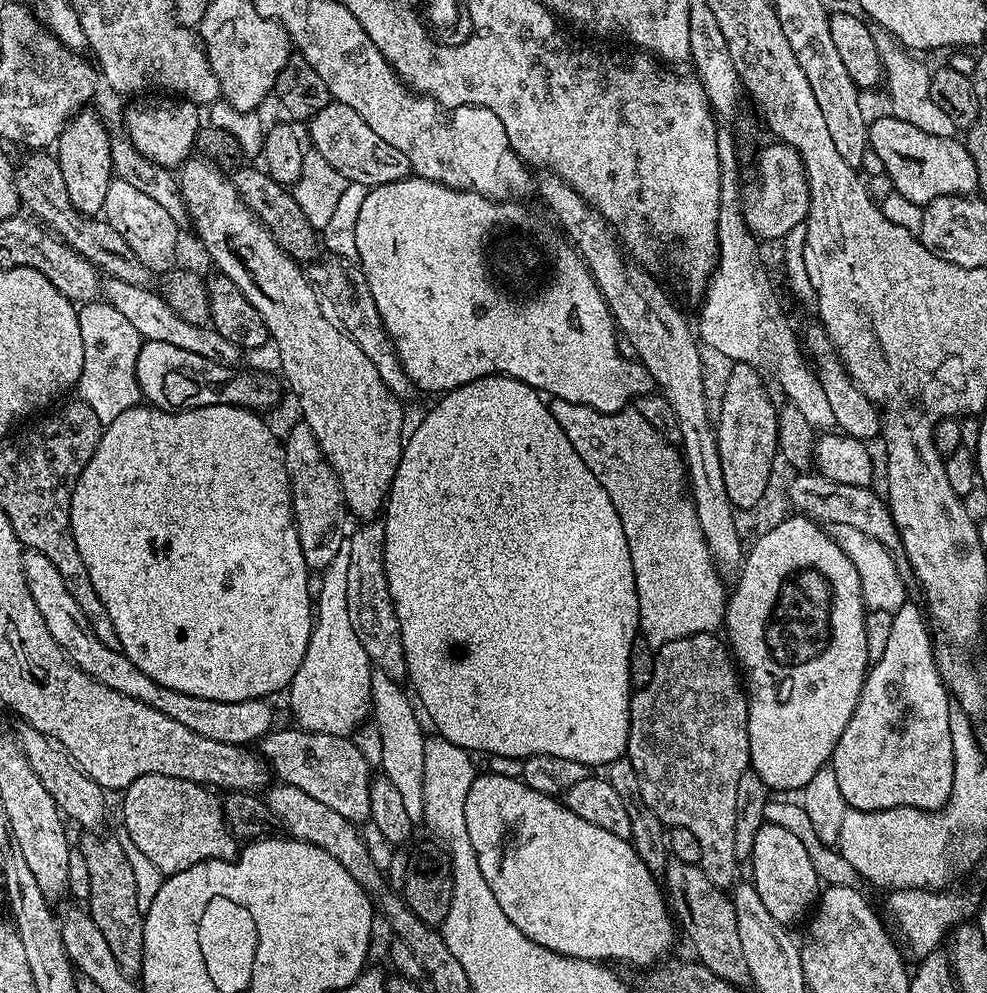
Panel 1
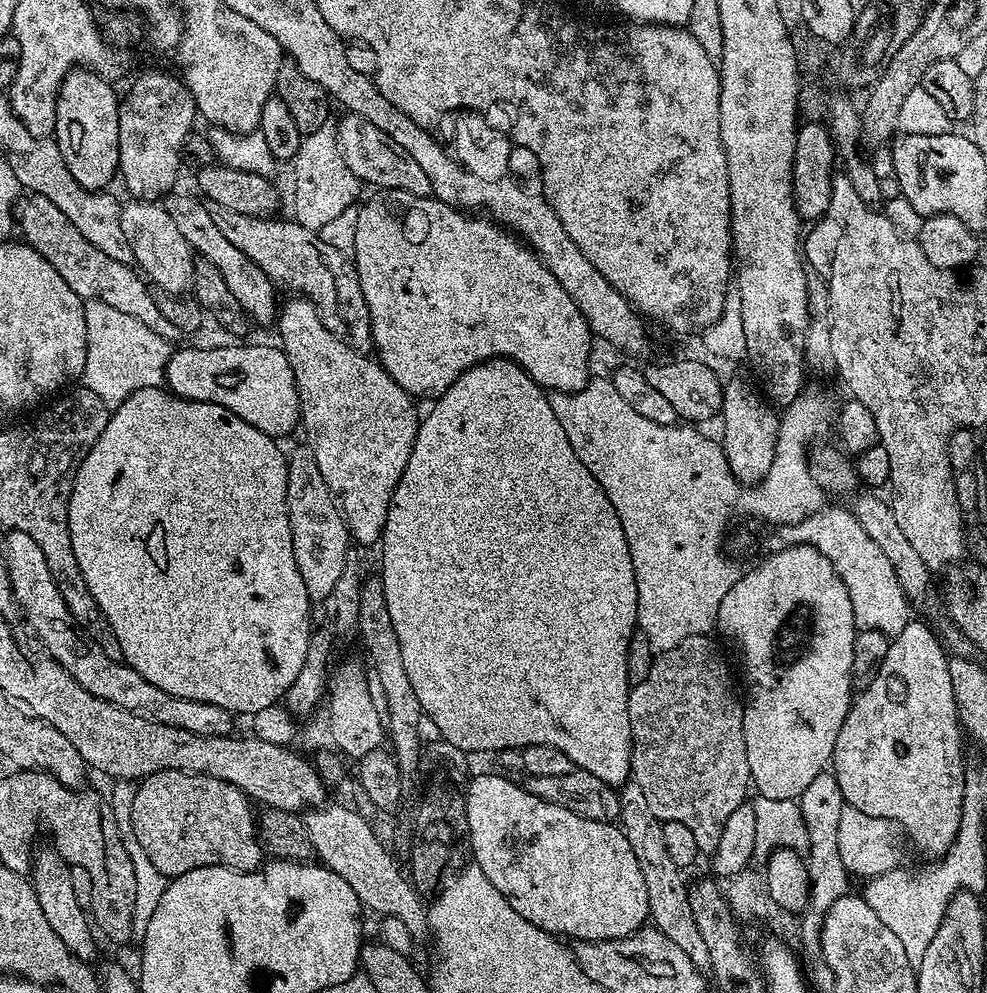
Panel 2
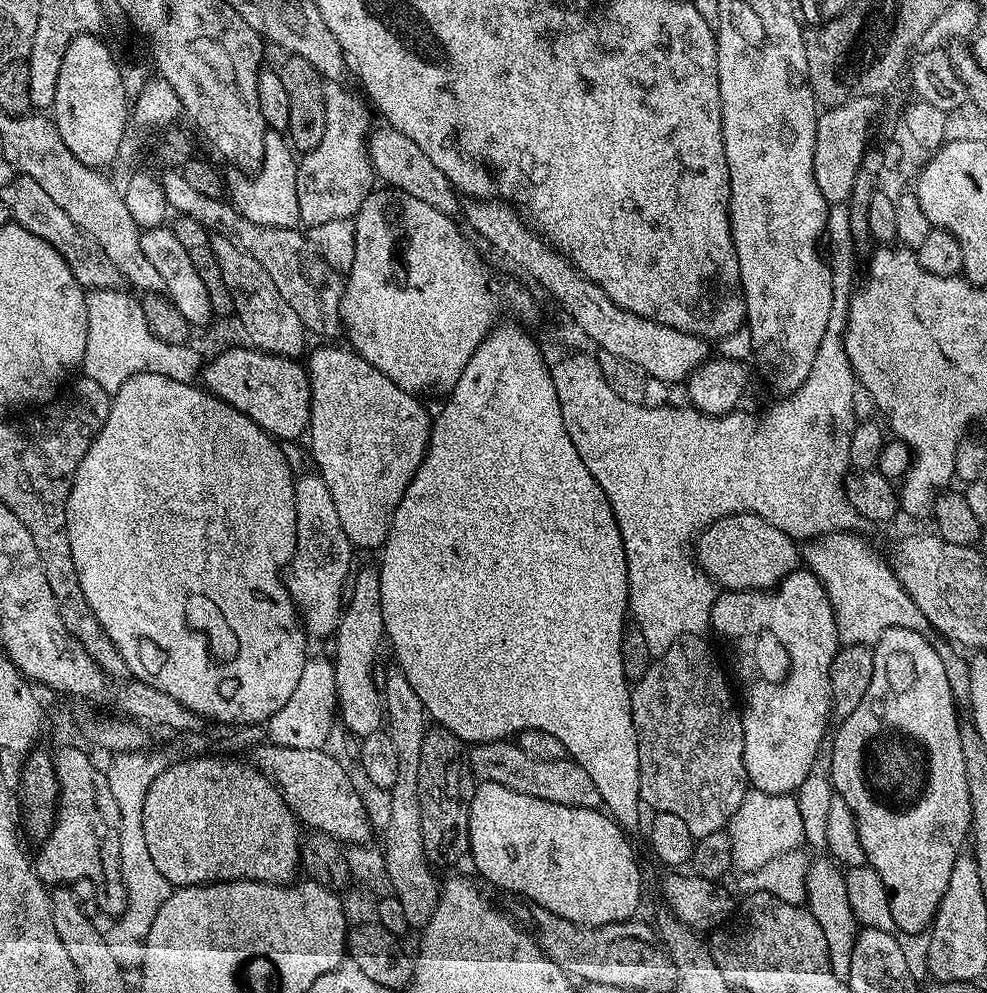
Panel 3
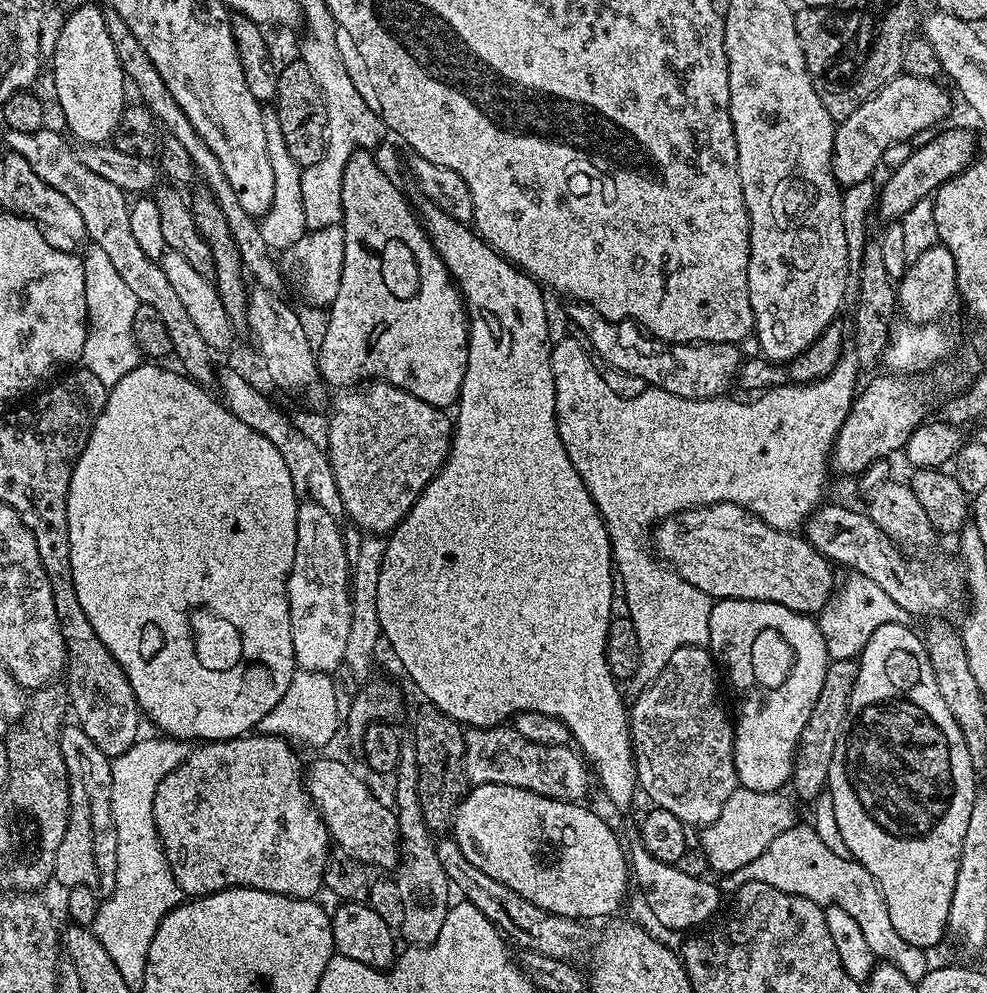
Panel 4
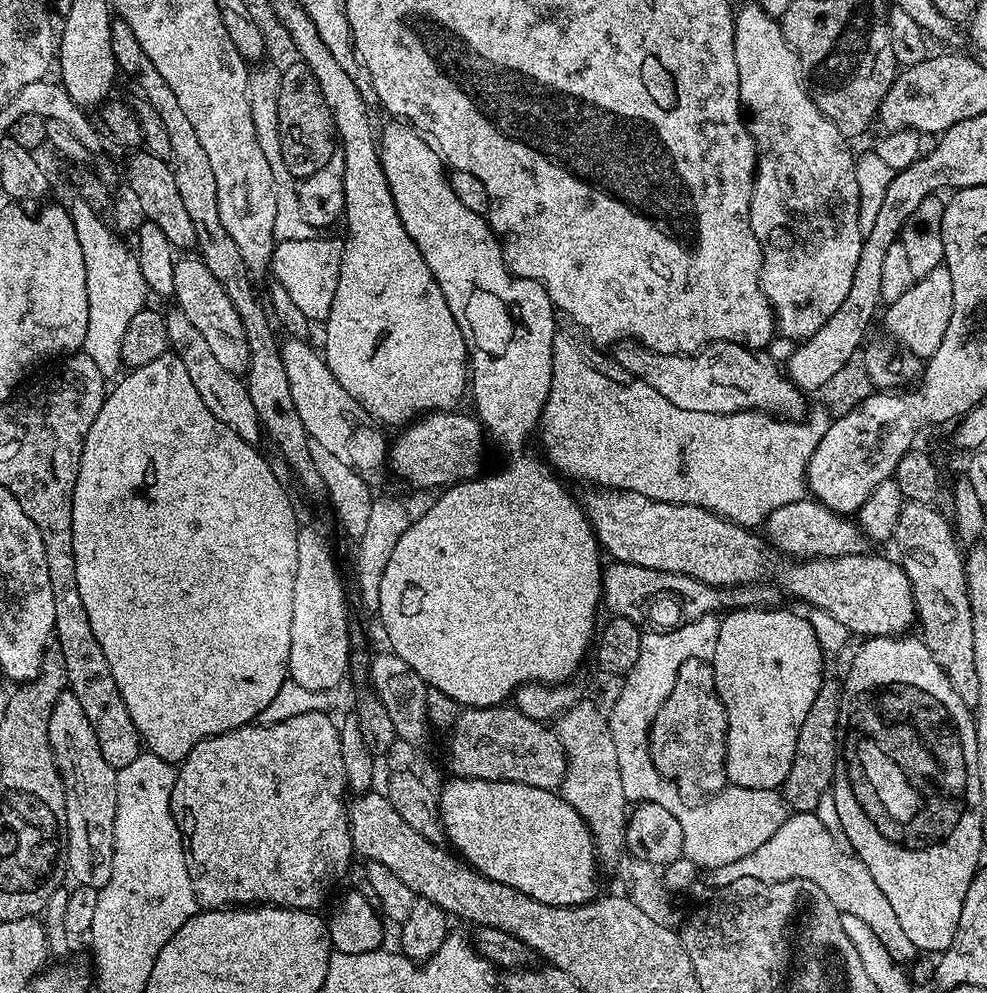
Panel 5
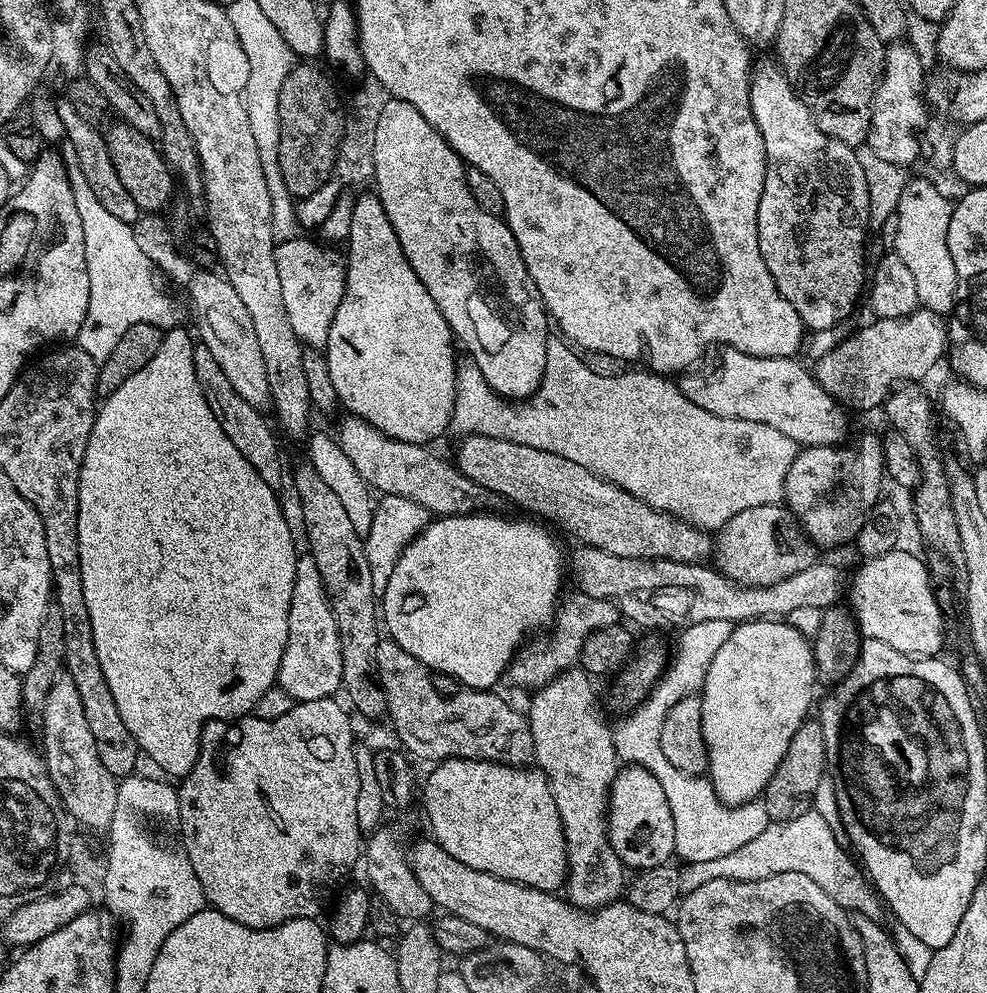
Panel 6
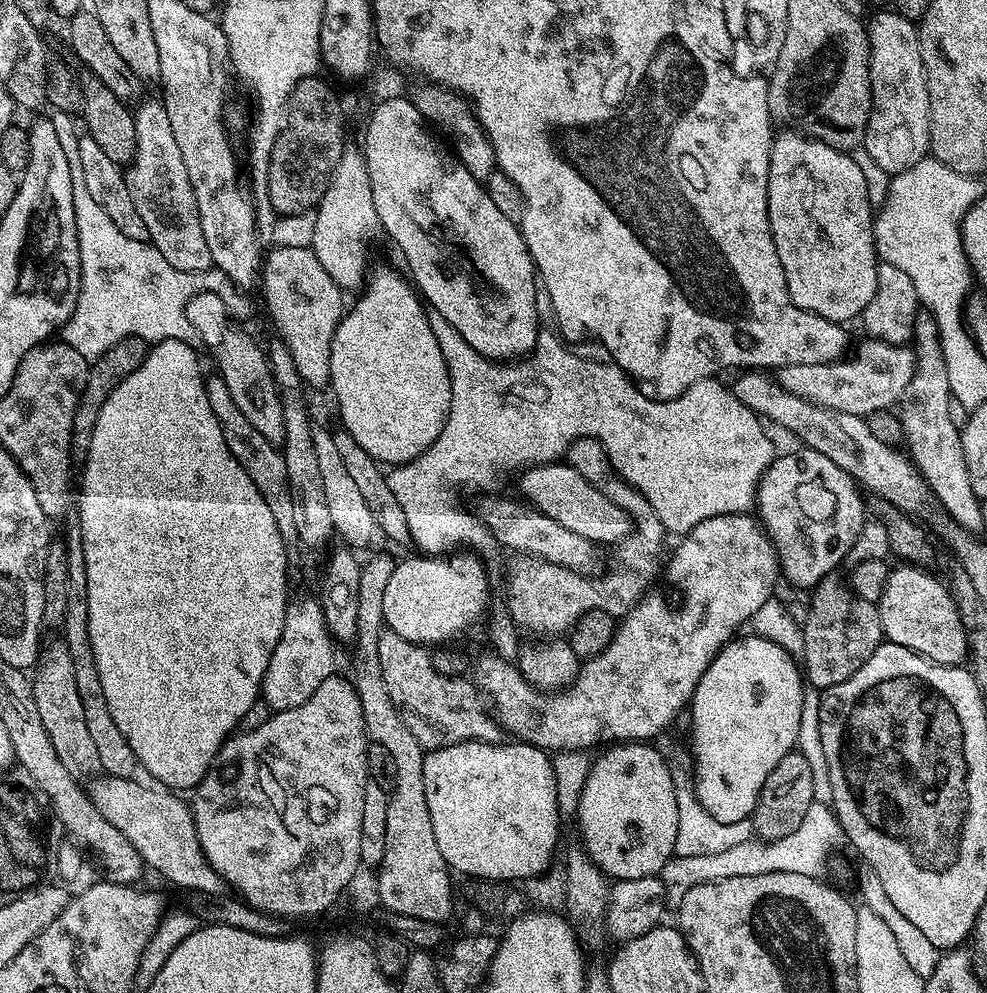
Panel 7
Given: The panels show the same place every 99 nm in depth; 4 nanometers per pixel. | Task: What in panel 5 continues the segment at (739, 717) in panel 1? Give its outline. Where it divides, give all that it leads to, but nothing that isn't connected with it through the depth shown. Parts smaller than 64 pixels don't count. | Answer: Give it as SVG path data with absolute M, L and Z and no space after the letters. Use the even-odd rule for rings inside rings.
M687 660L676 675L674 688L658 710L648 752L654 766L680 790L685 798L715 796L728 784L724 769L728 719L716 692L714 670L707 660Z

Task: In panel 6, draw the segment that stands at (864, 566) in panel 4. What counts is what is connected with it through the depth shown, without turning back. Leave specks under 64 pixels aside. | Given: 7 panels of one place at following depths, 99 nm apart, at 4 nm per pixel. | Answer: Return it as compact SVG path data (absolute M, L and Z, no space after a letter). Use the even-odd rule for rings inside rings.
M783 503L750 506L742 510L742 514L734 514L714 536L716 571L746 587L766 587L782 582L816 562L816 552L817 545L804 535L804 529Z

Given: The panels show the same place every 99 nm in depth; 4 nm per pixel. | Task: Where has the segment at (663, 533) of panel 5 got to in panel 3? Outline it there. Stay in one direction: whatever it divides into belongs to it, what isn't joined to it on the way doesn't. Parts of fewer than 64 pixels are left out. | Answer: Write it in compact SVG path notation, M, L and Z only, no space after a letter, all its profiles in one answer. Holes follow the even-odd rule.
M743 512L723 516L708 525L694 541L694 559L709 580L721 589L729 592L762 592L775 588L791 572L797 571L801 563L801 549L797 541L791 540L785 532L778 530L778 526L770 526L766 518Z

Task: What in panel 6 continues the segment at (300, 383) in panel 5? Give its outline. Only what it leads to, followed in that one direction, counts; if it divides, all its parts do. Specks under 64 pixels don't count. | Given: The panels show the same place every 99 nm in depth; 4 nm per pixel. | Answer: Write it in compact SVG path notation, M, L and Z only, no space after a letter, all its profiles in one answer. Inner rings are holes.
M351 414L343 418L345 420L341 422L340 429L334 432L334 439L340 445L342 454L354 462L354 470L358 470L369 489L385 496L400 495L412 499L436 518L488 512L499 509L496 507L502 504L501 497L495 492L478 486L478 482L470 482L470 478L457 470L455 463L448 461L447 464L442 457L431 452L431 447L390 438L362 418Z

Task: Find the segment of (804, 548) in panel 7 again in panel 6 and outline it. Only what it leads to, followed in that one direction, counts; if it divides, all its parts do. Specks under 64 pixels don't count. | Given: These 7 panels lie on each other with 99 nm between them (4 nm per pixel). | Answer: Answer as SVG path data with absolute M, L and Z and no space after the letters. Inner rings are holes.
M879 435L864 436L853 448L848 447L801 447L786 474L783 503L792 513L797 524L804 529L804 535L821 549L832 548L835 544L851 545L855 541L856 535L862 530L863 523L866 522L872 508L881 499L880 487L886 484L884 445Z

